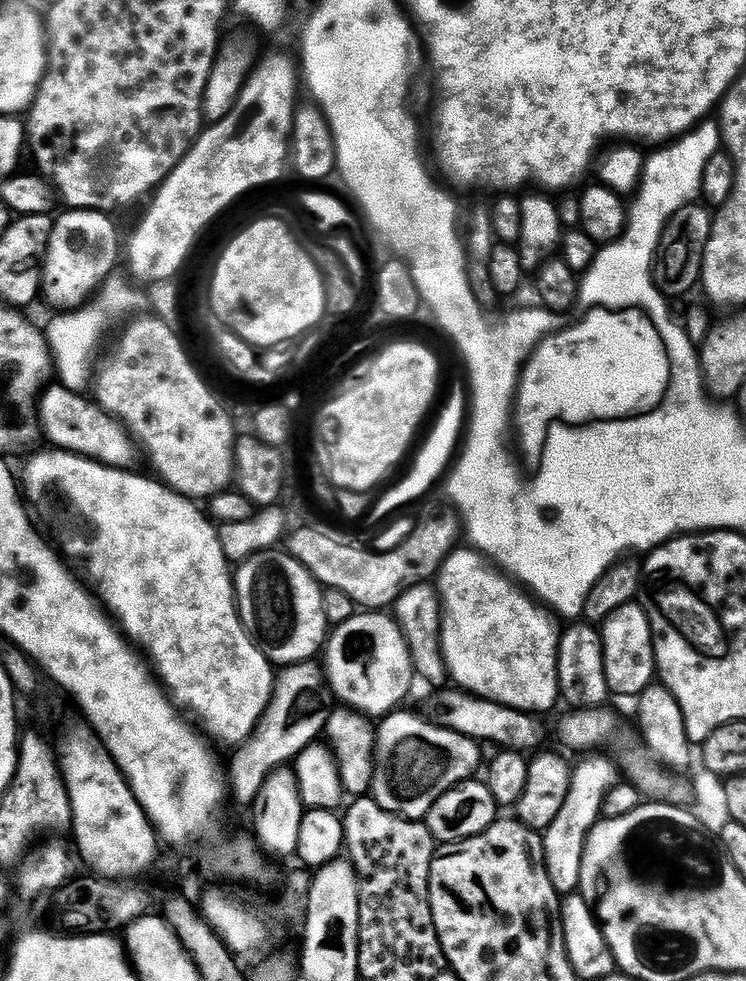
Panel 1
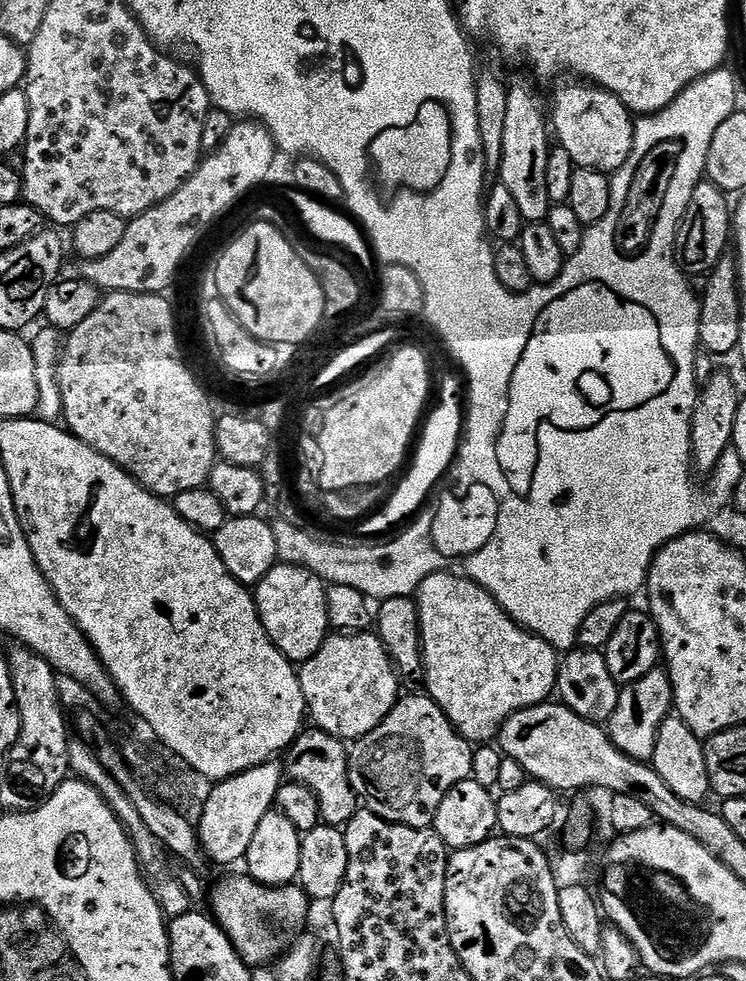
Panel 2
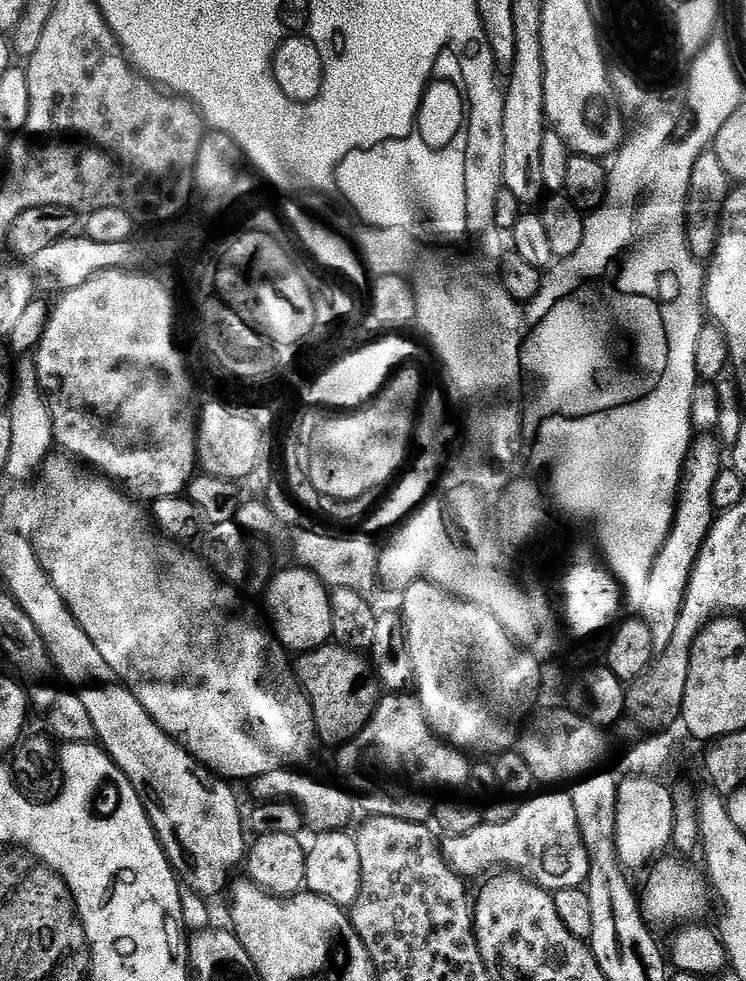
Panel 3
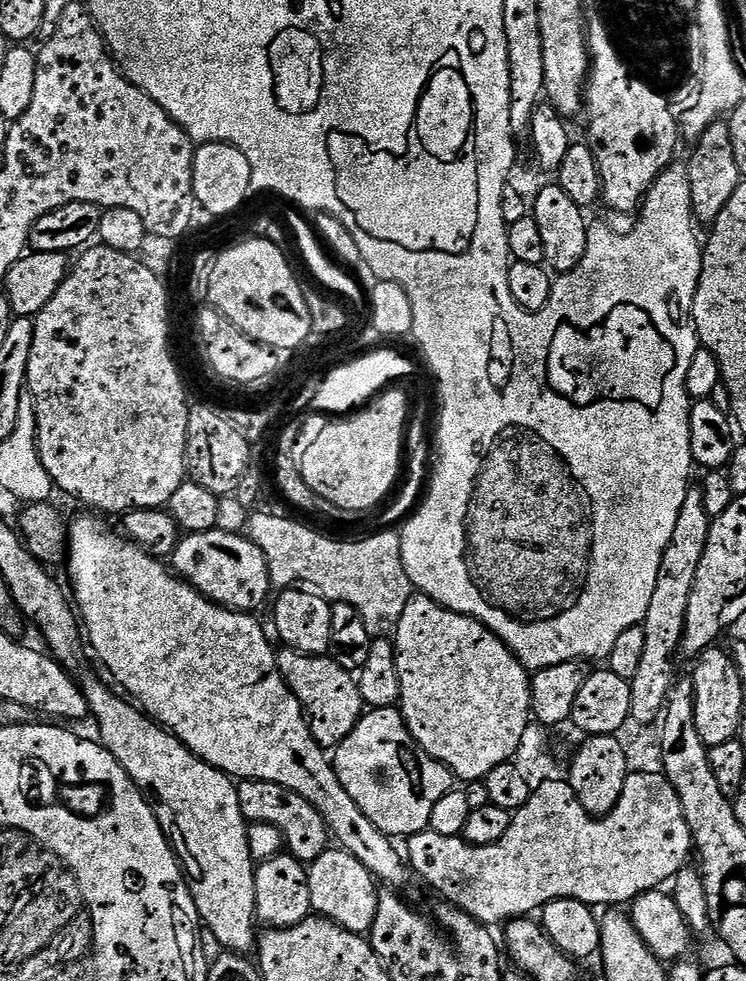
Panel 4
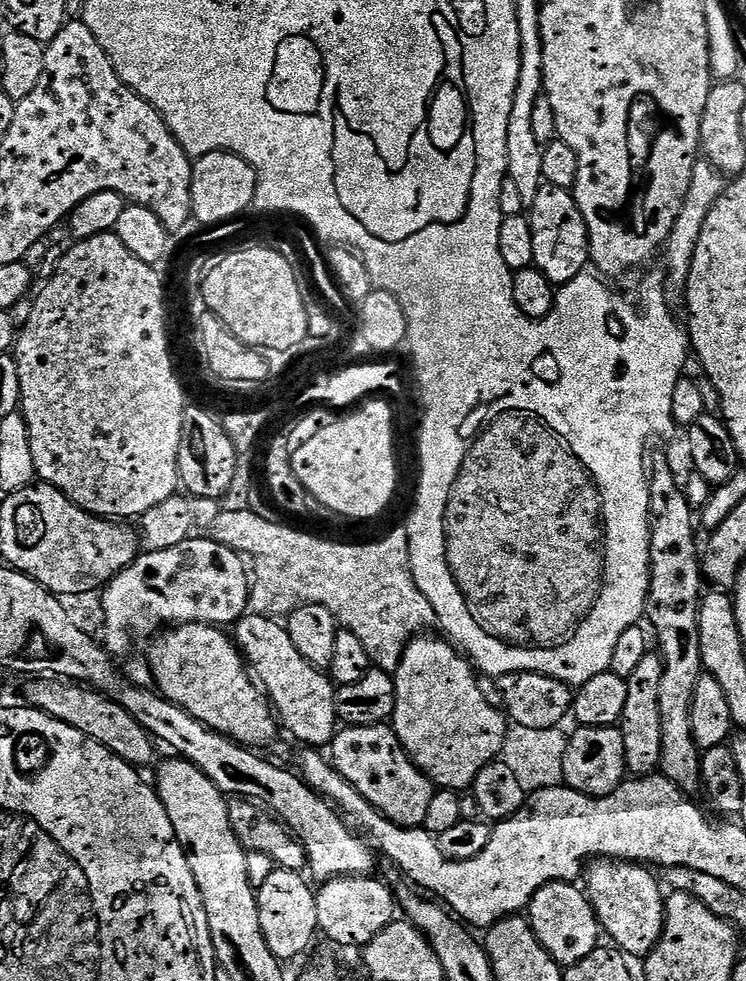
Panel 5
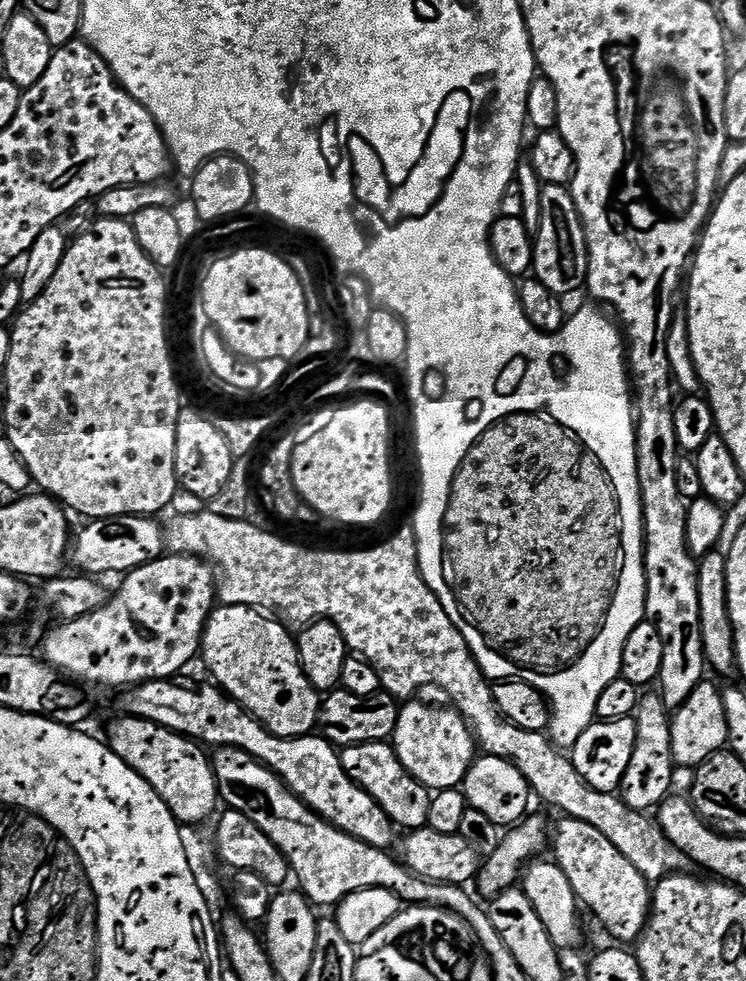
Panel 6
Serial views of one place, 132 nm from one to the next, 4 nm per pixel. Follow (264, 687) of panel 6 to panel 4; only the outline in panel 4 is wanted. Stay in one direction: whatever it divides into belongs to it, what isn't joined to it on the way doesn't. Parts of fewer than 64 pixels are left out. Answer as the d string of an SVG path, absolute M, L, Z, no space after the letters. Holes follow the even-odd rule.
M285 647L283 651L277 655L276 661L281 674L284 675L284 681L300 699L314 738L321 748L335 749L336 745L343 742L354 730L366 708L364 700L360 697L357 677L338 666L338 662L331 655L310 656L290 647Z

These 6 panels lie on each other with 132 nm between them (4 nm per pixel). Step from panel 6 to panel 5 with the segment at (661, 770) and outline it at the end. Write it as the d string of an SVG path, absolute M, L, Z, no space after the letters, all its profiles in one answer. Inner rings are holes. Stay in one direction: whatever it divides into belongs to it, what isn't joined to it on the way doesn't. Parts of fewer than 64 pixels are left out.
M650 654L642 660L638 670L627 677L628 705L624 711L622 731L626 742L628 772L633 777L653 775L662 764L662 714L660 691L664 685L664 661L659 655Z

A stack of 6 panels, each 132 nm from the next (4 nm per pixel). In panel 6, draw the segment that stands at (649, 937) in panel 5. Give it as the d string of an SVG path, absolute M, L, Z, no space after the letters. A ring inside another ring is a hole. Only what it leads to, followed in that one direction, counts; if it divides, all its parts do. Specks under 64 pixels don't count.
M564 818L561 821L550 848L556 851L554 862L562 874L570 878L577 900L604 923L605 930L616 939L613 941L639 941L650 923L653 893L649 880L637 870L634 862L630 862L630 858L626 858L626 854L622 854L622 850L618 850L618 846L614 846L614 842L610 842L610 838L606 838L606 834L602 834L602 830L594 830L590 822L581 820Z

